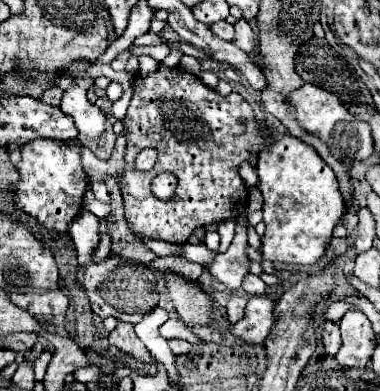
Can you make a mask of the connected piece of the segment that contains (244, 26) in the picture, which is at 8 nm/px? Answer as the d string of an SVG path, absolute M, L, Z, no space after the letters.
M239 19L239 21L235 23L235 39L233 39L233 43L235 43L239 49L243 49L245 53L251 53L251 55L255 57L255 63L263 67L263 59L261 59L259 53L257 53L255 33L253 33L251 25L249 25L245 19Z

